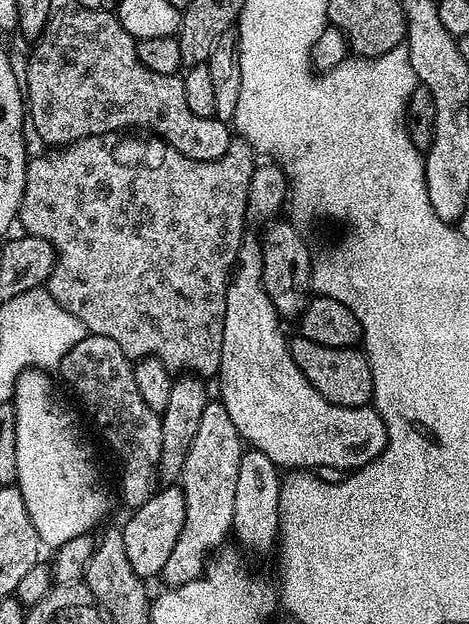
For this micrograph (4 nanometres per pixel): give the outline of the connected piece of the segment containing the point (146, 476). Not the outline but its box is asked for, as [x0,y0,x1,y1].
[58,333,162,508]

